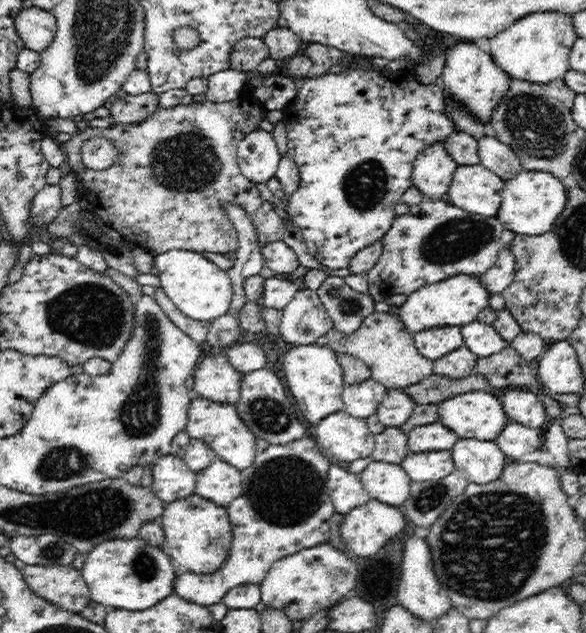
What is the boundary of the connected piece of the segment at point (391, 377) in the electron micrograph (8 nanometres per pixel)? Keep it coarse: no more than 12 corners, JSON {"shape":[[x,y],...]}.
{"shape":[[395,310],[360,328],[327,345],[364,361],[387,389],[418,384],[433,361]]}

